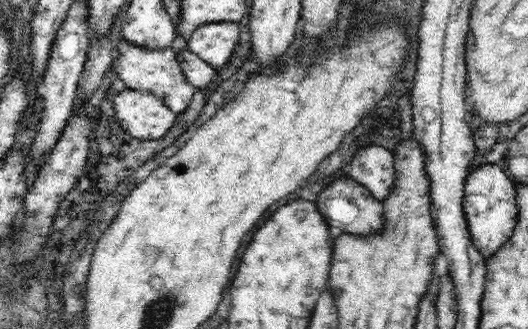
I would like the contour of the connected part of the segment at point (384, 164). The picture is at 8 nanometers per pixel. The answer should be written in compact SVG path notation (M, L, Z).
M367 145L349 160L347 175L367 187L382 202L395 182L394 153L379 145Z

